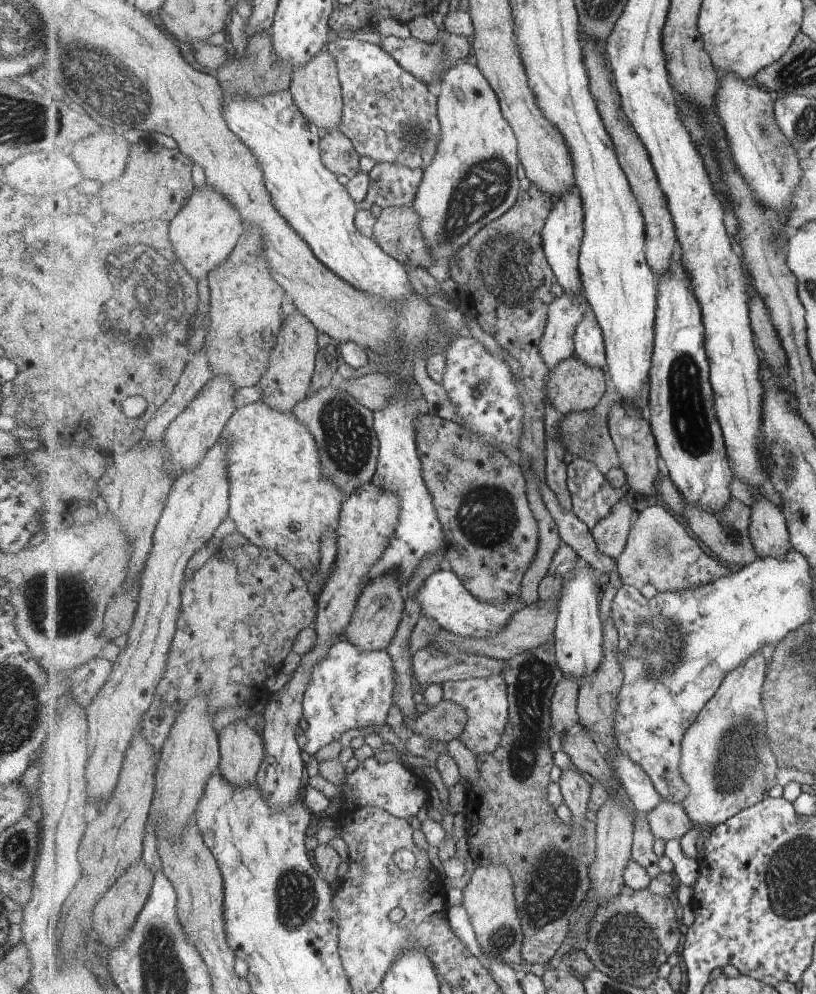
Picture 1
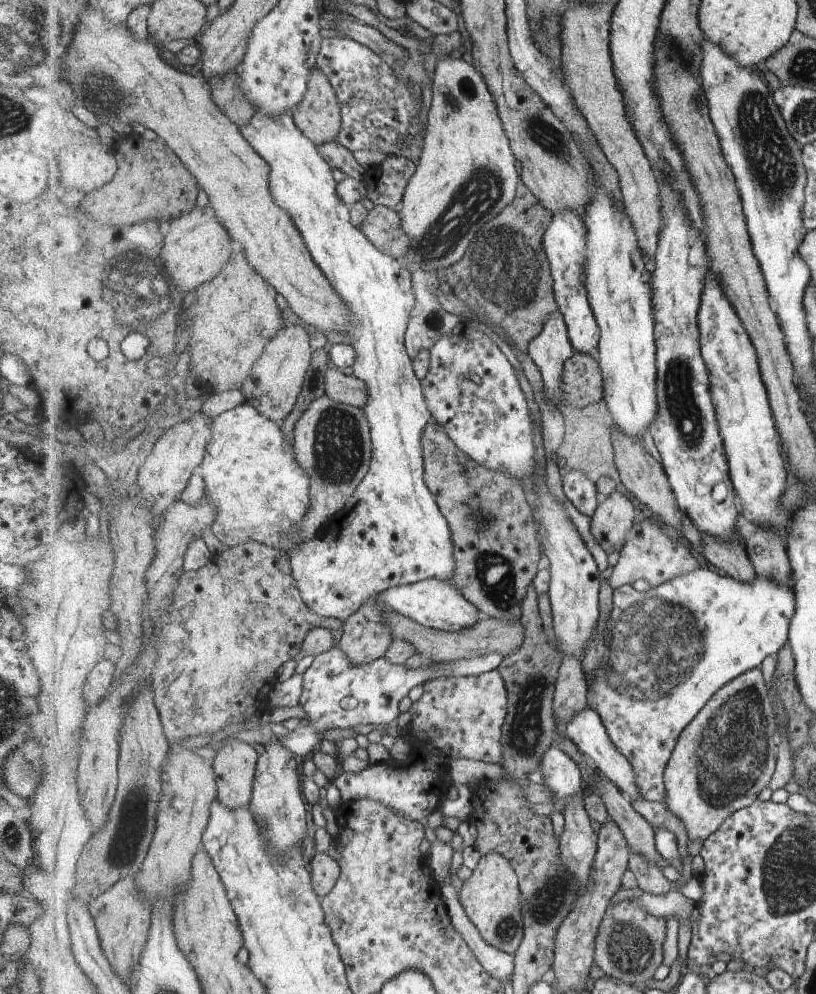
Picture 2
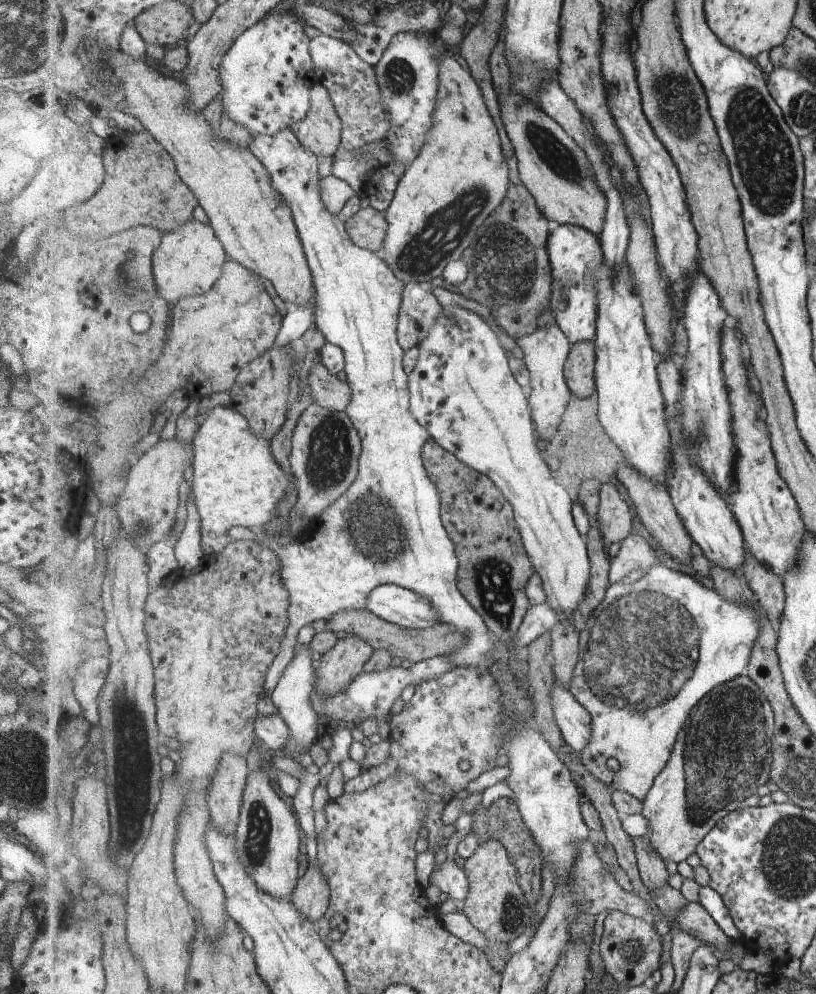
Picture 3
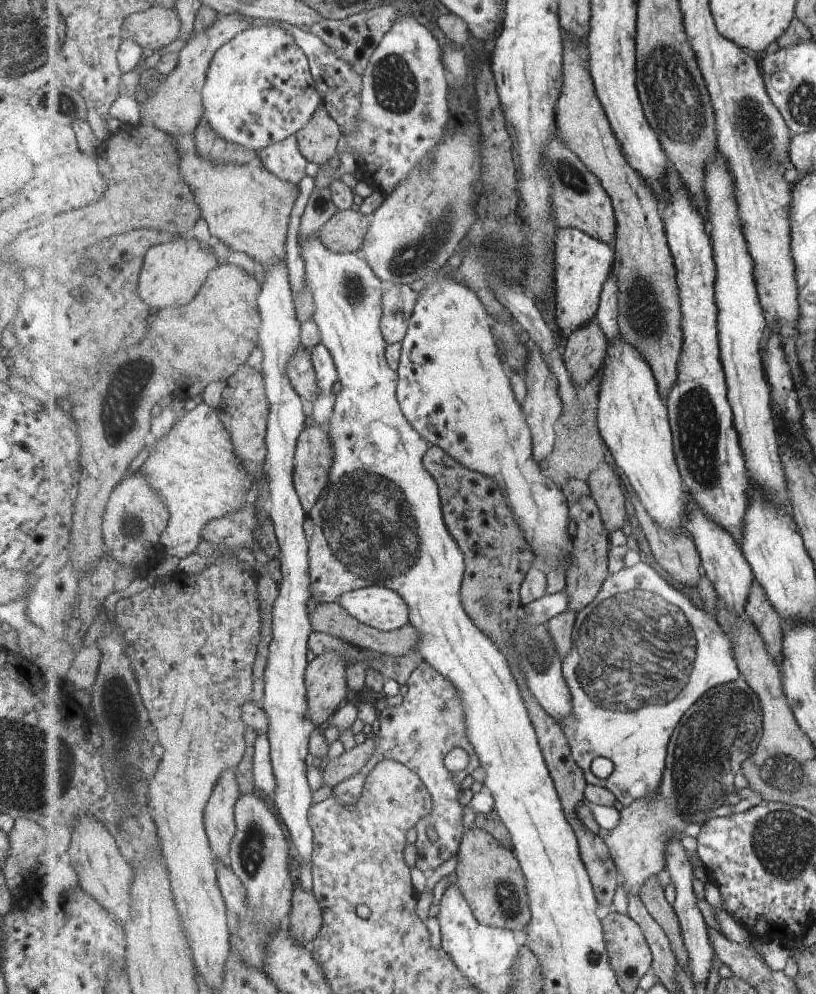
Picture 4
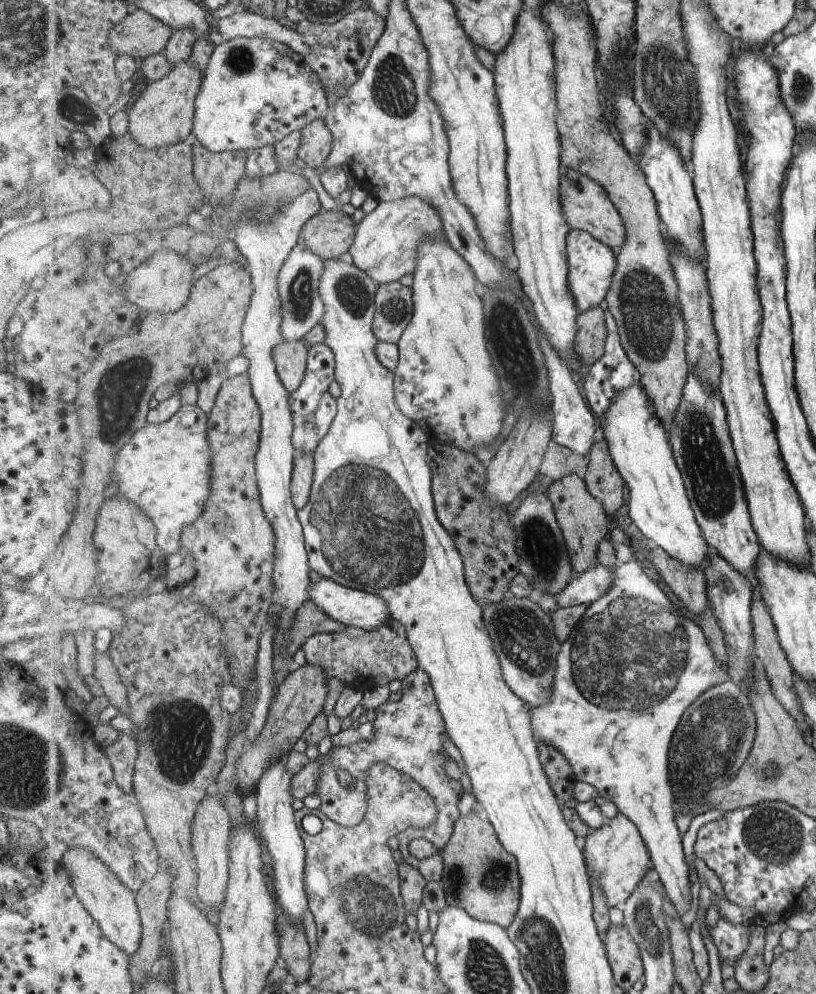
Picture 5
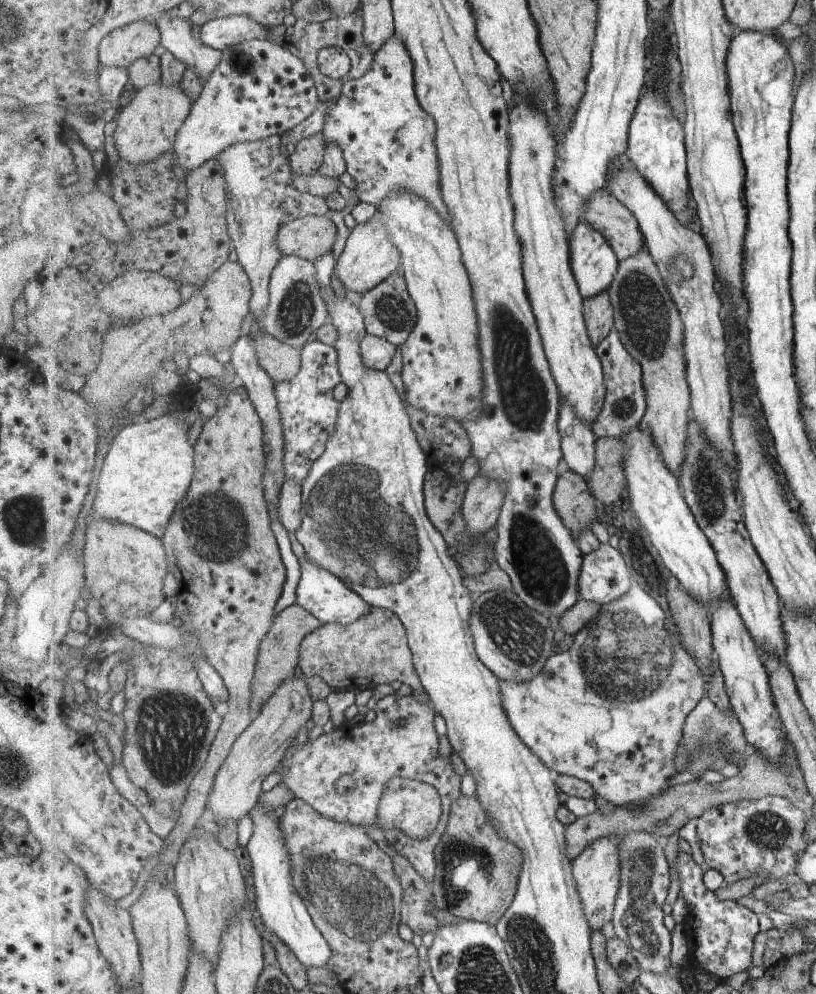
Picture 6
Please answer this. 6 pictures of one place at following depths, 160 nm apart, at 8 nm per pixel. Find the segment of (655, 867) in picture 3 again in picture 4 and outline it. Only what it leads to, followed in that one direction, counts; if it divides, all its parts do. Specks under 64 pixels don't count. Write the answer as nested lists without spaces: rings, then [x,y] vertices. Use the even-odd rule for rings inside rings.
[[[653,875],[647,880],[639,894],[643,904],[652,912],[655,920],[664,928],[670,938],[672,949],[688,974],[690,972],[690,956],[681,928],[680,918],[675,907],[666,895],[666,888],[661,884],[660,876]]]

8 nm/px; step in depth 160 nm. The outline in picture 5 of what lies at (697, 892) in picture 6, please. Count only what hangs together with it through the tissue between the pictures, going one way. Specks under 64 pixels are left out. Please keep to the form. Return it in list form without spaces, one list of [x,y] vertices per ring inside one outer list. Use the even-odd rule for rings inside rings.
[[[719,918],[710,931],[719,952],[719,960],[722,958],[727,964],[736,965],[750,945],[751,924],[751,919],[745,921],[745,924],[735,925]]]

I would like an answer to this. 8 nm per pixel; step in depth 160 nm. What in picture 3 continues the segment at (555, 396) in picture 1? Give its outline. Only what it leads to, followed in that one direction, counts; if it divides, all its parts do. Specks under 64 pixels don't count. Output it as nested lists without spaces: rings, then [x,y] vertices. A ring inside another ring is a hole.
[[[594,341],[574,344],[567,359],[566,381],[577,398],[589,398],[596,387],[596,346]]]

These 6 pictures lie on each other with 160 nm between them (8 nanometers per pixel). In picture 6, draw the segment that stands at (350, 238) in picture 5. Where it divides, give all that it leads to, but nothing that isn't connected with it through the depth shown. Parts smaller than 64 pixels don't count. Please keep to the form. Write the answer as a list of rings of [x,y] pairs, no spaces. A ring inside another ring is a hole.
[[[311,215],[288,221],[279,230],[277,238],[282,256],[293,255],[314,261],[331,253],[337,228],[329,215]]]

